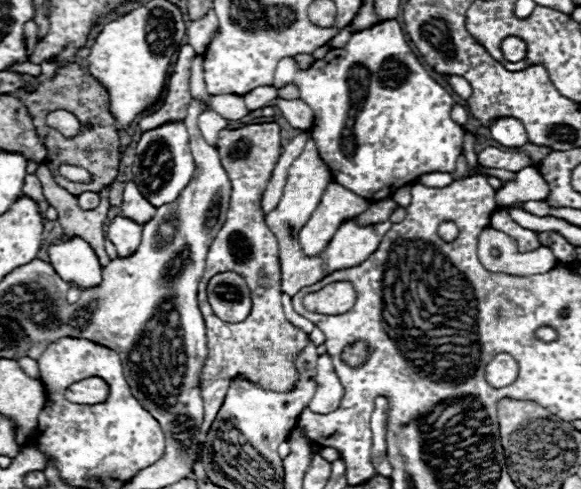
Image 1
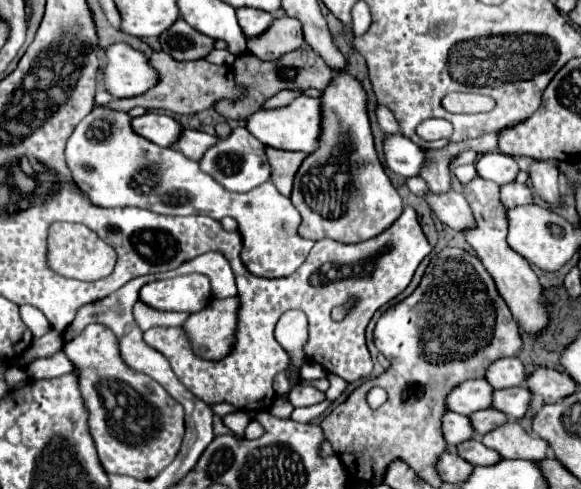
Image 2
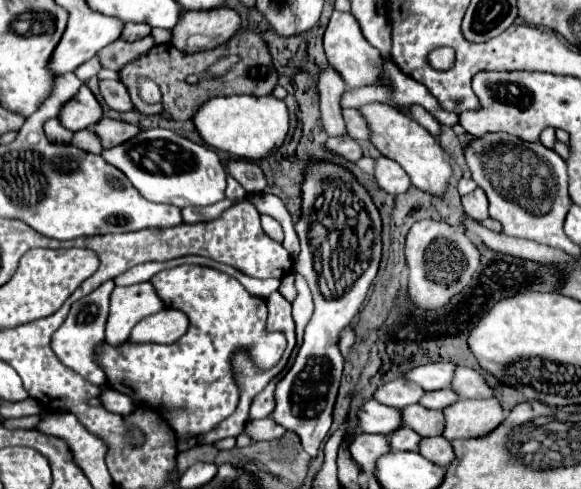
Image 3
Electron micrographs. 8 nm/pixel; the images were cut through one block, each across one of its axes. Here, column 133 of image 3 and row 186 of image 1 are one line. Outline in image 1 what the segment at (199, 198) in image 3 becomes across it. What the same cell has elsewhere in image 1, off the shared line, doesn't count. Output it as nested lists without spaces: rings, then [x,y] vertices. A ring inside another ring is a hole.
[[[182,120],[166,122],[158,128],[152,128],[140,136],[140,142],[136,146],[136,160],[132,166],[134,182],[138,184],[138,190],[150,204],[162,206],[166,202],[172,202],[178,198],[182,188],[188,184],[192,172],[194,172],[194,160],[190,154],[188,144],[188,132]]]

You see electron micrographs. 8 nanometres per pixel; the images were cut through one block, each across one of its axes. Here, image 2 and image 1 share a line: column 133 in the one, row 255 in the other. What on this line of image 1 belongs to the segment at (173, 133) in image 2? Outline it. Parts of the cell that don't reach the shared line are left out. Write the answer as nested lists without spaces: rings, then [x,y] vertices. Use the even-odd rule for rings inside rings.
[[[116,216],[110,224],[108,224],[108,238],[112,240],[112,244],[118,250],[118,256],[130,256],[138,244],[140,244],[140,236],[142,236],[142,224],[124,218],[124,216]]]

